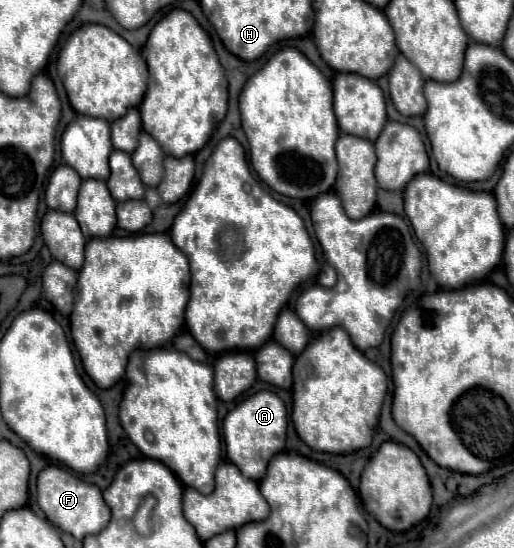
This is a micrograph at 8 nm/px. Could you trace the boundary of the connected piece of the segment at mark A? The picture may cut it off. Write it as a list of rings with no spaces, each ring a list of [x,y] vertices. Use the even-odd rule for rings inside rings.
[[[259,391],[241,401],[223,421],[223,437],[227,445],[227,457],[235,463],[245,477],[259,481],[265,475],[267,463],[273,455],[283,451],[287,439],[287,409],[285,403],[271,391]]]

